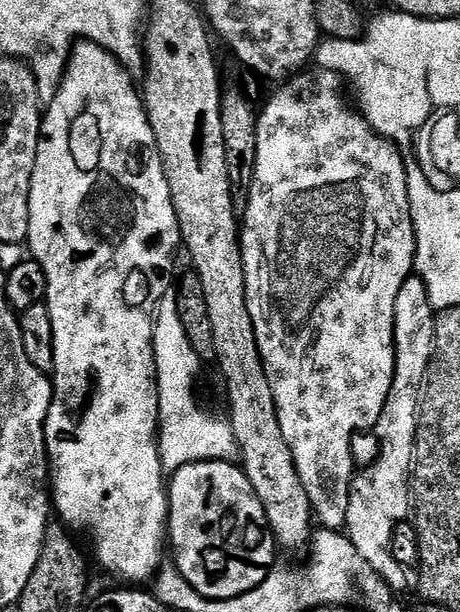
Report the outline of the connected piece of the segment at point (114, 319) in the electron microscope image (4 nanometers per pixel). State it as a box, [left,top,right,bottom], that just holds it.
[27,40,182,583]

